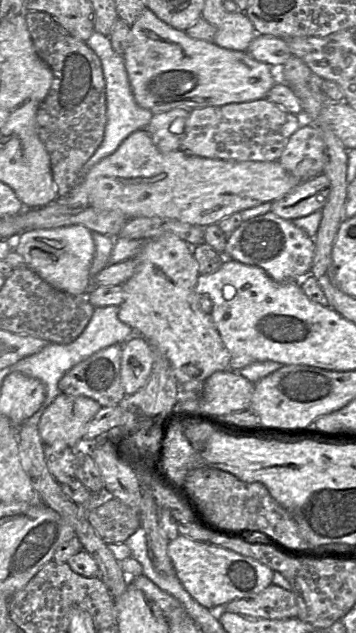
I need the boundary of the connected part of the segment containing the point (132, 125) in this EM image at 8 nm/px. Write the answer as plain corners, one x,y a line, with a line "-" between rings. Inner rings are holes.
95,31
86,41
86,44
96,53
102,63
103,74
106,83
107,120
103,141
90,159
82,167
81,178
87,174
91,167
116,151
120,144
129,135
140,129
146,128
154,115
150,110
142,108
136,103
128,79
123,56
118,54
113,49
109,37

